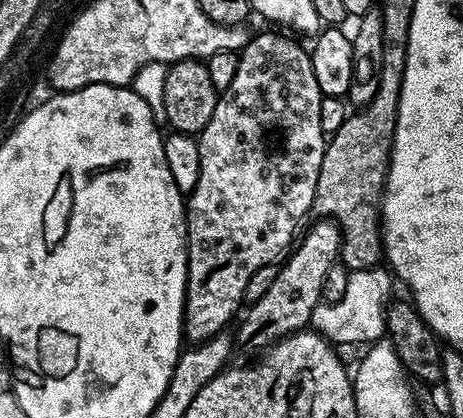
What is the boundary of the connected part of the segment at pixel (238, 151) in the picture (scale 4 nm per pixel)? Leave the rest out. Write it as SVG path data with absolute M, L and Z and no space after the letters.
M264 32L249 39L248 45L239 53L234 82L230 82L225 92L219 93L214 118L210 118L198 133L198 186L194 186L186 200L188 285L184 291L184 340L192 344L214 338L229 327L227 324L232 319L237 319L245 303L248 283L255 278L256 272L262 271L267 264L275 265L293 247L304 215L307 217L312 211L326 143L320 121L322 97L318 78L314 78L309 49L295 44L291 35L280 35L284 36Z

